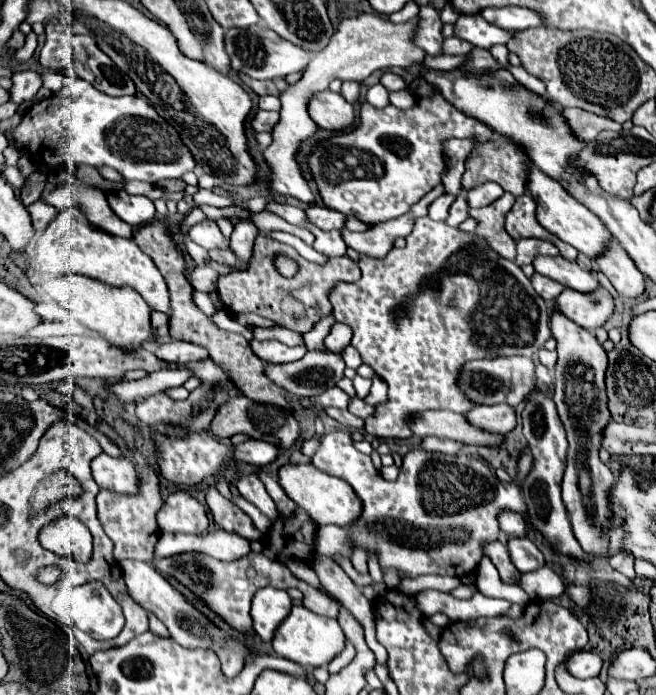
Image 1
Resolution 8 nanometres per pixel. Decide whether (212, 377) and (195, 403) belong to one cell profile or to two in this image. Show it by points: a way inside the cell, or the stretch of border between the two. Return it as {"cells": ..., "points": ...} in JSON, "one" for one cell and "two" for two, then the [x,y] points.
{"cells":"one","points":[[203,391]]}

